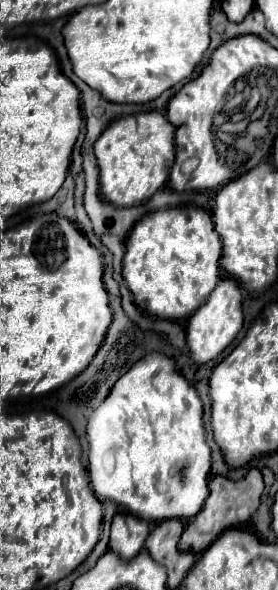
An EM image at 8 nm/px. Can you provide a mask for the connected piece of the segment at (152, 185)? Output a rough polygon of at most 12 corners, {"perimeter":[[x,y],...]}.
{"perimeter":[[159,111],[113,121],[95,141],[105,201],[139,205],[173,167]]}

